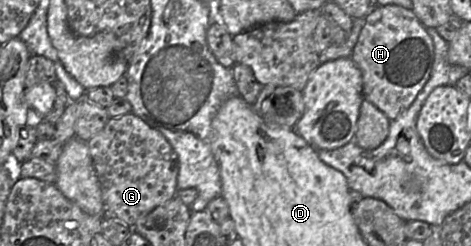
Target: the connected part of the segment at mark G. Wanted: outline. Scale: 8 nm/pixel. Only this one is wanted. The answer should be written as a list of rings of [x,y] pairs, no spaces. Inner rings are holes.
[[[132,112],[109,118],[87,144],[101,187],[102,218],[119,220],[131,228],[154,208],[176,196],[177,154],[159,131]]]

